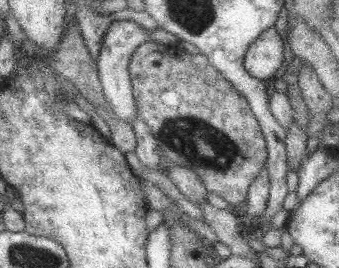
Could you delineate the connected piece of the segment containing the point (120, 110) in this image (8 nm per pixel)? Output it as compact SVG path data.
M131 20L113 21L107 27L105 35L101 35L101 49L99 49L99 55L95 62L98 79L109 109L113 111L113 115L117 115L118 121L125 124L131 125L134 121L133 117L137 113L128 72L129 58L137 46L149 41L153 41L150 31L143 29Z

